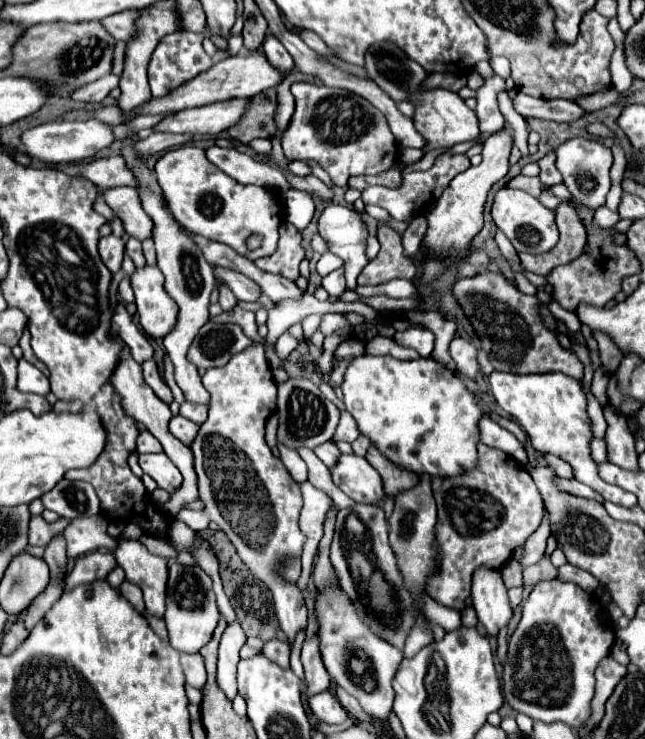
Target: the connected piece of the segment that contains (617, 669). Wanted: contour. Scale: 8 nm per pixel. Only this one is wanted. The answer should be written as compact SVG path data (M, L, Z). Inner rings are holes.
M610 655L598 665L596 669L596 695L592 699L592 719L588 723L600 723L604 715L604 703L612 695L614 687L620 683L620 679L626 675L626 667L616 663Z

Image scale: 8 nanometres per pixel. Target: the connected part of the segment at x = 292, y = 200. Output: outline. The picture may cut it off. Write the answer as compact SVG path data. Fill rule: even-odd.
M290 189L290 191L282 193L282 205L284 205L284 219L294 223L300 231L306 229L306 225L314 217L312 195L308 195L304 191Z

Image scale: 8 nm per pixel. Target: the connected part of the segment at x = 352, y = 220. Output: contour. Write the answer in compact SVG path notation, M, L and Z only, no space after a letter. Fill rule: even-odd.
M328 205L318 219L318 233L326 241L328 251L342 257L348 289L356 289L358 273L368 263L368 229L360 213L346 205Z

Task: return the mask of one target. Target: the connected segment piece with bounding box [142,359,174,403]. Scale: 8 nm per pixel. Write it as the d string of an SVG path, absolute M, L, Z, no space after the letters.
M148 359L142 363L142 369L144 369L144 379L146 383L152 387L152 391L164 401L164 403L172 403L174 397L172 397L172 391L168 389L168 385L164 383L160 371L158 371L158 365L154 359Z

